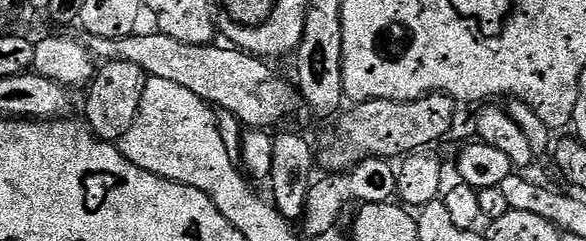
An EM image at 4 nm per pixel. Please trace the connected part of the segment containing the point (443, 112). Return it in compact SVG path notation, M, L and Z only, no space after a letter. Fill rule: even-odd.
M427 94L412 102L369 100L340 113L337 118L339 131L318 151L317 158L327 172L350 170L367 158L403 160L408 155L426 151L427 146L439 142L455 122L457 103L448 94Z

